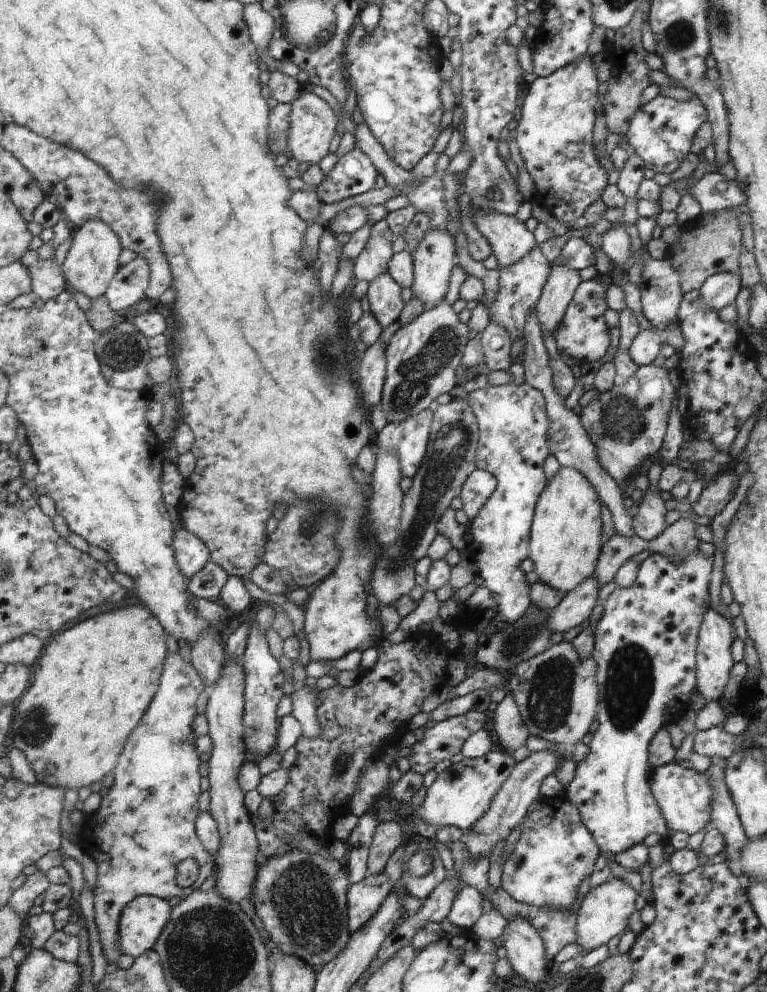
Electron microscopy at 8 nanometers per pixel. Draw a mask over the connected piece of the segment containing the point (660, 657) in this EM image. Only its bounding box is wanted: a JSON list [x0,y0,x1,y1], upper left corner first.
[566,551,713,855]

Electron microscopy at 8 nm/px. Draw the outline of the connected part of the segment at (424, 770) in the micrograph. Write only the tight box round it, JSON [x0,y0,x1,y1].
[409,711,488,776]

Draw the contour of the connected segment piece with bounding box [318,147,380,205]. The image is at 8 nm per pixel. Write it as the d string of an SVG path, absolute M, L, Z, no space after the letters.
M356 147L339 158L333 171L319 187L319 198L324 205L340 204L347 198L376 189L378 176L380 172L372 158Z

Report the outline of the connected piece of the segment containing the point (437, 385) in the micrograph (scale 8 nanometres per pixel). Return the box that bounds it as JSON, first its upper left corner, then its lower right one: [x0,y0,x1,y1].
[383,300,473,423]

